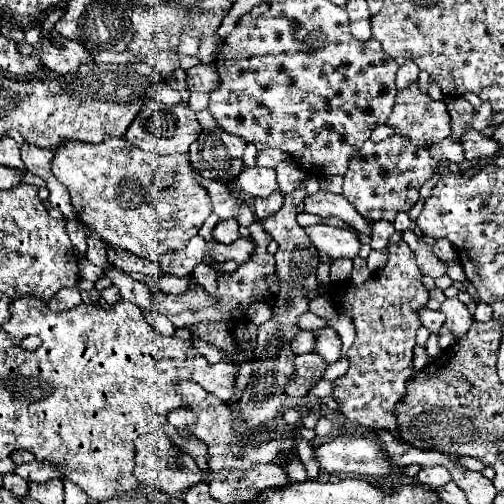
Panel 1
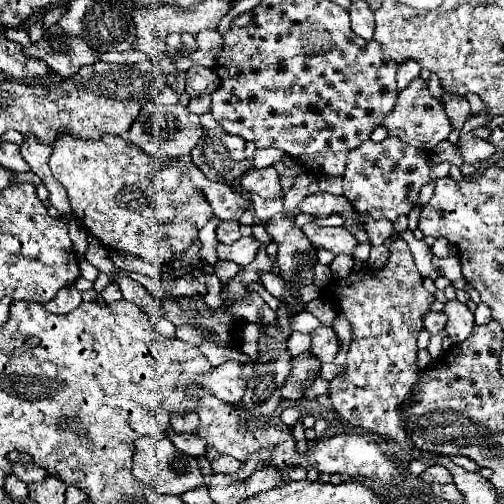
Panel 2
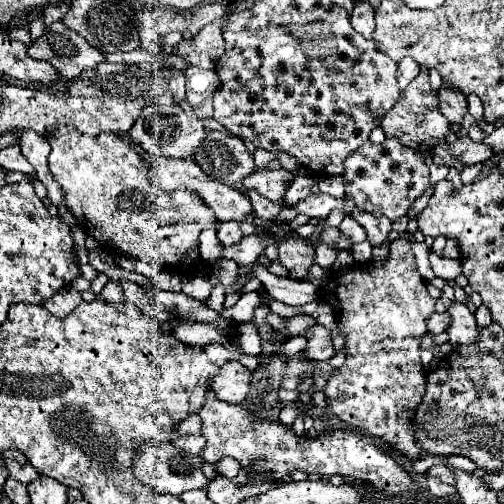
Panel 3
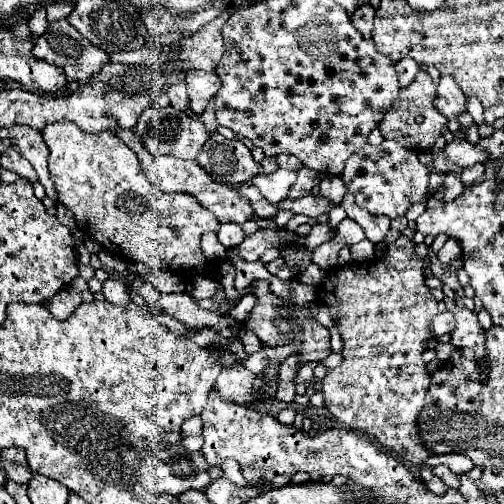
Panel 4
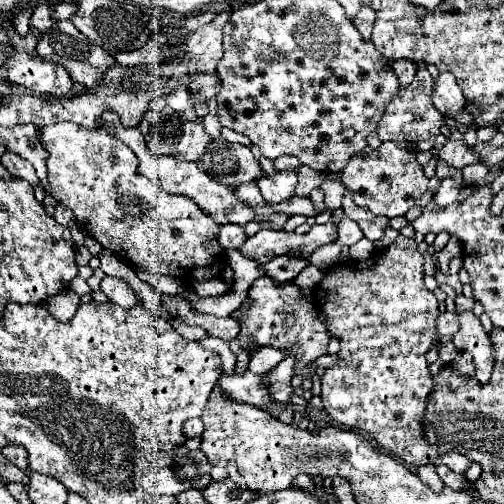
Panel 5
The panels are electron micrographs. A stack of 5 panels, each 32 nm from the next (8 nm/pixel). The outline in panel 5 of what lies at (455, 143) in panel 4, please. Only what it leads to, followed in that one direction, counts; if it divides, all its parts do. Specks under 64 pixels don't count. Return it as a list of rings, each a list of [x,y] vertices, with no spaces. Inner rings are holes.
[[[448,140],[444,146],[436,148],[432,152],[432,156],[436,156],[438,160],[442,160],[448,166],[454,166],[454,168],[470,166],[470,164],[478,162],[478,158],[480,158],[474,150],[470,150],[468,146],[460,144],[460,140]]]

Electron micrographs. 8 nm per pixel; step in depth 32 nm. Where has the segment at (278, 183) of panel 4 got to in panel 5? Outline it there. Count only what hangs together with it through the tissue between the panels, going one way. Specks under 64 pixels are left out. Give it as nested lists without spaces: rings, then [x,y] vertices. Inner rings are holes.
[[[284,170],[284,172],[272,174],[272,176],[262,176],[260,180],[256,180],[256,184],[268,204],[278,204],[278,202],[290,200],[294,196],[298,178],[296,178],[296,172]]]

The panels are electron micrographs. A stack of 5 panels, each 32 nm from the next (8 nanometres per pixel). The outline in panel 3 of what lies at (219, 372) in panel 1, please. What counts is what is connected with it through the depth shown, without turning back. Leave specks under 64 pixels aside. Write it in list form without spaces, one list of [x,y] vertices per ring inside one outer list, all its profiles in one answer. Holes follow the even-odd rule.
[[[226,362],[220,368],[216,380],[212,380],[212,392],[230,404],[242,404],[250,388],[252,374],[240,362]]]

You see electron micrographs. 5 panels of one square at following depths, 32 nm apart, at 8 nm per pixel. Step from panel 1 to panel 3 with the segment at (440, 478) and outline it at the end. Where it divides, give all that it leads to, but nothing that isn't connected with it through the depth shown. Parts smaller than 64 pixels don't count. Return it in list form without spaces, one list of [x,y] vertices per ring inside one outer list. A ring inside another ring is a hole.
[[[432,466],[430,470],[428,470],[428,474],[430,476],[436,476],[436,478],[440,478],[444,484],[450,484],[450,486],[456,486],[456,476],[448,470],[448,466]]]

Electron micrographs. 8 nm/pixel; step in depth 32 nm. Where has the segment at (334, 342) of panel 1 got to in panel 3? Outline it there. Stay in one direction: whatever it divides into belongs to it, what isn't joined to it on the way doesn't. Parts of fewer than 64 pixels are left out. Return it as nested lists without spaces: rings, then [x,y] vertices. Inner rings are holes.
[[[316,324],[310,330],[306,330],[304,336],[308,338],[308,344],[306,344],[306,350],[304,350],[306,360],[328,360],[330,356],[334,356],[330,330]]]

